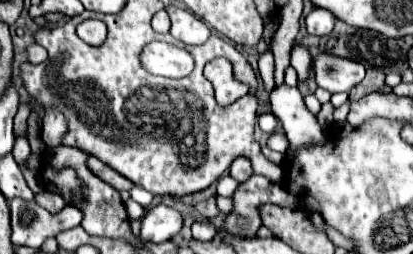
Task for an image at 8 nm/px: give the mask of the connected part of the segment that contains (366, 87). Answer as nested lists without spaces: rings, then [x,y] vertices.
[[[369,69],[367,77],[355,89],[351,89],[349,101],[357,101],[357,99],[361,99],[361,97],[365,97],[365,95],[369,95],[373,91],[377,91],[383,85],[385,85],[385,73],[381,73],[377,69]]]

